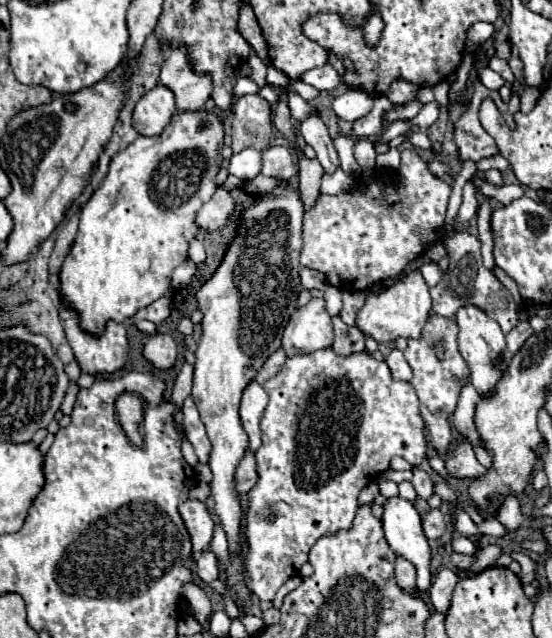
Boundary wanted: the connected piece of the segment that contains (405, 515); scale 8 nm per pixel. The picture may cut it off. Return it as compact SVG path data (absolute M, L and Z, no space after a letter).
M400 497L388 499L388 501L384 503L382 523L384 523L386 541L388 541L390 549L394 551L394 555L404 557L406 561L410 561L410 563L416 567L418 591L428 591L430 585L432 585L432 573L430 573L432 553L430 553L430 545L428 545L428 539L426 539L426 535L424 535L424 529L422 529L422 525L420 525L420 515L418 515L416 507L414 507L410 501L400 499Z

